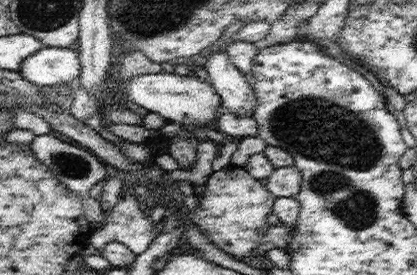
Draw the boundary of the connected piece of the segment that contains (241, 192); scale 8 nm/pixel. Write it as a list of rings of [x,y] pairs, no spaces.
[[[240,164],[213,171],[205,185],[198,208],[184,210],[185,218],[198,225],[207,239],[224,252],[236,257],[252,256],[252,252],[264,243],[264,233],[270,226],[267,216],[273,212],[277,197]]]

